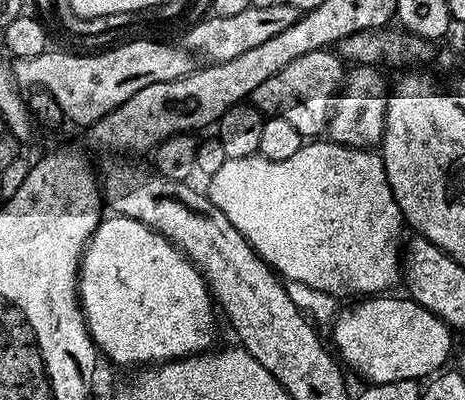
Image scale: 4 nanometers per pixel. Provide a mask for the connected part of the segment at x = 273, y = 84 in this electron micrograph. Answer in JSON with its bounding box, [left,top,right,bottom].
[250,48,345,138]

